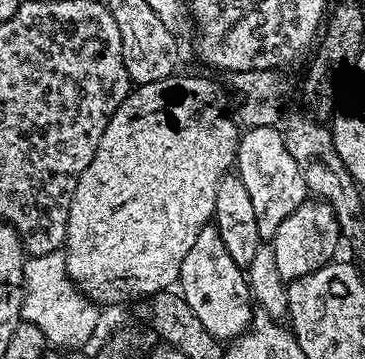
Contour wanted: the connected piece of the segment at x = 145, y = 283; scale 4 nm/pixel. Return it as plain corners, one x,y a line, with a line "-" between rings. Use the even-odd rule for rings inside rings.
174,74
157,80
154,83
138,86
136,85
123,100
123,104
115,110
114,116
108,121
107,129
99,140
99,147
95,150
95,156
91,164
84,169
79,184
76,185
75,194
72,197
69,218
66,228
66,238
63,253
66,260
68,276
73,284
88,299
99,306
107,304
121,304
129,298
147,298
163,290
170,289
179,279
183,259
199,232
212,219
214,212
215,192
218,190
219,180
228,173
236,163
238,140
241,135
238,123
227,116
223,117
223,106
225,104
225,92
221,85
209,78
201,76
180,76

